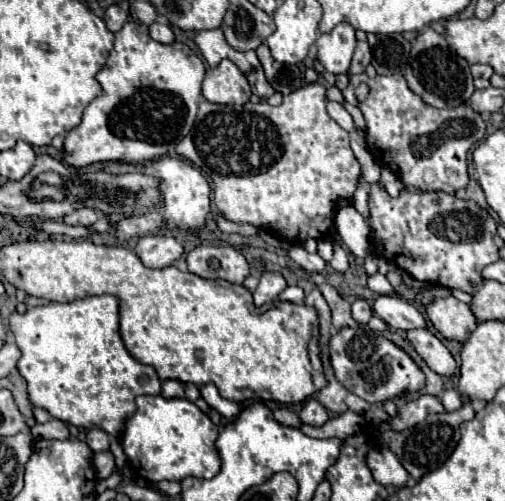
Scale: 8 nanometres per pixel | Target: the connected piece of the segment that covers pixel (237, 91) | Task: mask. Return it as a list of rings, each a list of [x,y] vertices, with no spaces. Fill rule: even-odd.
[[[225,59],[217,67],[207,71],[203,79],[203,97],[209,103],[243,109],[251,97],[251,87],[239,67]]]

